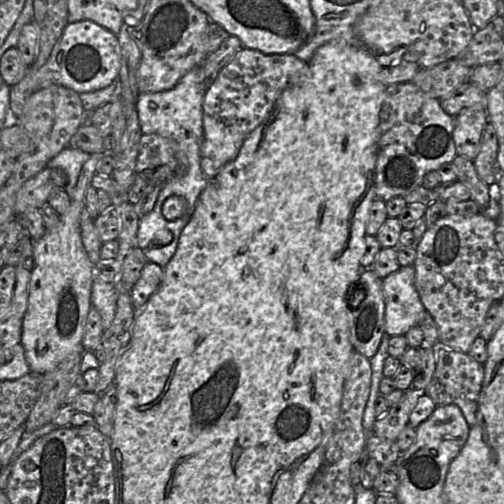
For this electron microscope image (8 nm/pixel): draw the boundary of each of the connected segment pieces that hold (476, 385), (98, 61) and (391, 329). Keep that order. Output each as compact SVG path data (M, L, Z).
M440 342L433 347L436 353L436 369L425 393L431 397L437 406L457 405L471 428L477 421L479 396L484 380L484 364L478 363L467 353L447 348Z
M90 20L67 24L50 60L46 60L42 66L37 60L19 83L10 86L10 109L18 119L18 124L26 101L35 92L54 84L79 94L100 90L118 79L121 68L117 35Z
M400 266L382 279L382 286L385 296L385 334L405 335L420 324L426 310L415 287L414 266Z

